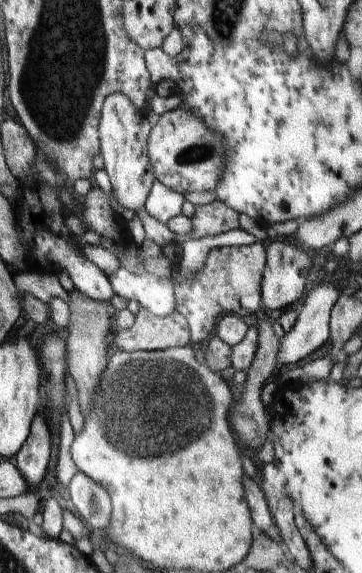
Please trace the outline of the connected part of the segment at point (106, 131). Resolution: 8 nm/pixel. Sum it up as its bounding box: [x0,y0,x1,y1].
[98,92,156,214]

